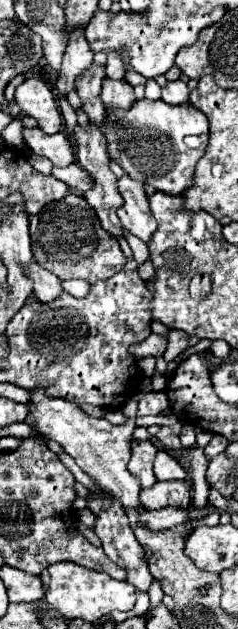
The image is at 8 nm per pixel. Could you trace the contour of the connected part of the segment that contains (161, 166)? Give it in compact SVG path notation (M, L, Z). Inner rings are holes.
M139 99L131 105L131 109L127 109L127 113L115 113L115 117L107 115L101 125L101 133L107 141L109 157L117 161L127 175L155 187L161 193L183 195L193 181L197 161L205 153L209 141L209 121L191 103L167 105L165 101ZM185 135L201 137L201 147L185 147Z

